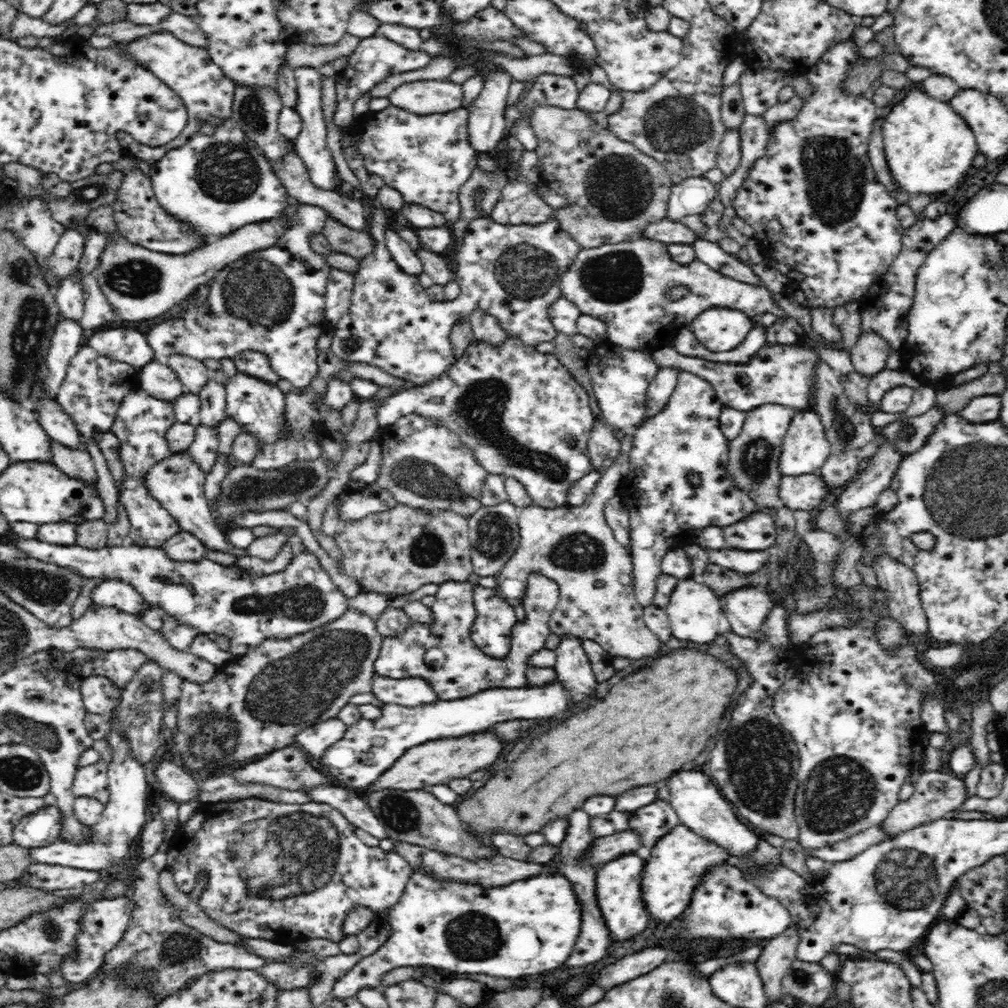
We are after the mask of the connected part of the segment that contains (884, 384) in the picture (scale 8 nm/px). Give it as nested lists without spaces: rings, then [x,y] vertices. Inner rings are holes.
[[[904,368],[897,370],[885,369],[871,377],[867,387],[867,398],[875,407],[878,407],[886,392],[898,386],[906,386],[914,390],[923,385],[923,381]]]

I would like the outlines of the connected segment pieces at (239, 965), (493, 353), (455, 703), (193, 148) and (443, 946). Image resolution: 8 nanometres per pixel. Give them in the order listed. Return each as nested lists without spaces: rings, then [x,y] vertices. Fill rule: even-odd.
[[[165,847],[135,866],[133,877],[136,880],[132,887],[137,908],[122,940],[103,956],[104,966],[101,966],[100,974],[118,977],[131,988],[147,988],[153,999],[160,1003],[166,996],[184,988],[196,976],[201,978],[210,972],[227,970],[257,971],[266,966],[267,960],[248,952],[243,946],[218,942],[182,922],[159,887],[160,872],[166,869]]]
[[[505,334],[502,342],[497,343],[474,340],[465,350],[466,352],[463,353],[462,357],[458,358],[454,367],[449,370],[448,374],[442,375],[441,379],[434,380],[433,383],[426,385],[415,386],[412,389],[399,390],[396,394],[390,394],[390,396],[376,401],[375,415],[377,416],[379,425],[386,427],[387,425],[395,424],[402,416],[411,413],[419,413],[421,416],[433,418],[433,421],[440,422],[441,425],[444,425],[445,428],[448,428],[461,438],[461,441],[469,447],[470,451],[474,452],[474,457],[486,469],[488,474],[516,477],[525,486],[528,495],[534,501],[534,505],[541,508],[556,509],[558,507],[565,507],[568,505],[568,495],[573,488],[573,484],[596,469],[594,468],[593,461],[590,460],[589,451],[589,439],[592,435],[595,417],[592,414],[592,408],[590,408],[590,396],[588,396],[588,392],[572,378],[572,374],[568,372],[568,368],[562,366],[560,360],[556,360],[556,356],[552,356],[552,354],[540,354],[536,350],[536,347],[527,345],[516,334]],[[567,437],[574,437],[576,439],[573,447],[568,447],[568,443],[566,443]]]
[[[560,678],[551,681],[550,684],[541,687],[526,687],[519,690],[508,688],[493,688],[477,695],[468,696],[465,699],[458,700],[440,700],[435,699],[433,703],[425,705],[399,705],[383,703],[380,708],[380,715],[374,720],[368,720],[362,717],[358,722],[347,726],[346,732],[334,744],[331,744],[320,759],[320,766],[336,780],[340,780],[344,786],[350,788],[364,788],[370,786],[373,782],[398,760],[403,752],[412,747],[418,747],[421,744],[433,742],[434,740],[446,738],[460,738],[460,736],[476,735],[478,732],[484,732],[491,729],[495,724],[506,722],[508,720],[542,720],[542,718],[552,718],[560,712],[566,712],[572,702],[572,693],[569,692]]]
[[[232,117],[222,120],[211,136],[198,132],[184,146],[169,151],[150,165],[149,176],[154,194],[166,211],[180,217],[182,221],[188,221],[209,240],[230,234],[253,222],[281,218],[285,207],[290,205],[286,201],[290,196],[273,171],[271,162],[265,158],[261,148],[246,137],[246,133]]]
[[[420,870],[420,872],[413,872],[400,901],[390,909],[387,917],[391,933],[386,939],[386,942],[381,944],[376,952],[361,958],[346,976],[340,978],[340,980],[334,984],[330,997],[340,1000],[346,997],[354,997],[355,992],[362,987],[374,987],[383,990],[383,986],[380,986],[380,983],[382,982],[382,978],[384,978],[384,974],[390,972],[390,970],[394,970],[394,968],[400,968],[400,966],[432,966],[432,969],[440,968],[440,970],[448,970],[448,973],[485,974],[506,979],[518,979],[529,975],[542,974],[542,972],[546,972],[546,970],[554,970],[562,964],[565,964],[566,958],[570,956],[570,952],[572,952],[572,948],[574,948],[574,944],[576,944],[576,940],[578,940],[578,932],[580,932],[578,900],[574,900],[574,894],[570,892],[570,882],[559,873],[536,876],[536,878],[528,878],[528,880],[516,880],[516,882],[512,882],[512,884],[508,884],[508,886],[493,885],[490,887],[482,887],[482,885],[474,883],[439,880],[439,878],[431,876],[428,872]]]

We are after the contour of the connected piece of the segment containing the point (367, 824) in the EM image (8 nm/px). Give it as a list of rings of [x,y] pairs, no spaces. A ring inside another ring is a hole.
[[[330,784],[308,787],[304,793],[314,802],[333,806],[356,828],[368,832],[377,842],[388,837],[383,824],[372,812],[365,798],[362,800],[341,786]]]

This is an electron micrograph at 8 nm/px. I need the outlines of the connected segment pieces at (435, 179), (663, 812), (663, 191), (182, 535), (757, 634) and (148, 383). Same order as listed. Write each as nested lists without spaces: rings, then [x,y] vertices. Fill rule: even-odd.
[[[390,105],[380,112],[369,110],[346,131],[356,136],[354,141],[364,156],[368,173],[382,177],[388,187],[400,190],[404,202],[439,212],[450,224],[460,216],[460,187],[479,164],[479,153],[467,139],[468,117],[469,111],[463,106],[445,113],[417,115]]]
[[[656,800],[637,811],[628,811],[628,828],[641,835],[644,847],[652,849],[662,836],[680,824],[679,816],[669,801]]]
[[[536,106],[530,114],[530,119],[528,120],[531,127],[533,128],[536,137],[538,137],[538,148],[534,150],[537,156],[541,160],[542,168],[544,168],[544,181],[548,184],[552,192],[560,194],[564,197],[568,204],[564,208],[554,209],[556,212],[557,221],[560,223],[562,230],[567,232],[572,239],[575,240],[579,246],[584,249],[588,248],[598,248],[603,244],[618,244],[631,238],[638,236],[638,234],[643,233],[644,229],[652,223],[664,219],[666,217],[666,212],[669,210],[669,196],[671,194],[671,188],[673,183],[671,178],[667,174],[665,167],[658,163],[654,158],[639,152],[639,150],[632,144],[620,140],[612,131],[602,128],[590,115],[582,112],[580,109],[564,110],[556,106]]]
[[[180,531],[164,542],[163,549],[172,560],[196,562],[205,557],[209,550],[206,543],[202,543],[190,532]]]
[[[742,587],[732,590],[725,595],[725,608],[723,612],[724,625],[732,629],[739,636],[744,636],[758,642],[761,646],[771,641],[767,625],[777,605],[771,593],[760,588]]]
[[[155,361],[140,369],[141,389],[157,400],[173,402],[186,393],[175,371],[166,361]]]

